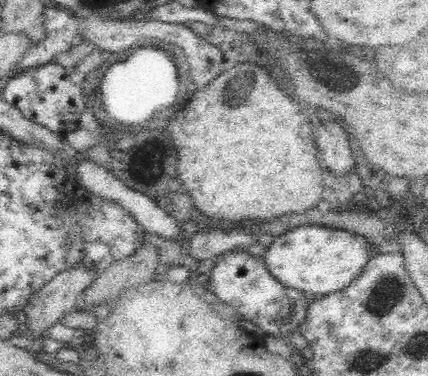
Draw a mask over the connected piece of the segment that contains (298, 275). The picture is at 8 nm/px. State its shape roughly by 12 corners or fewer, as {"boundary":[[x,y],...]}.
{"boundary":[[302,226],[264,255],[308,297],[342,292],[381,250],[348,229]]}

